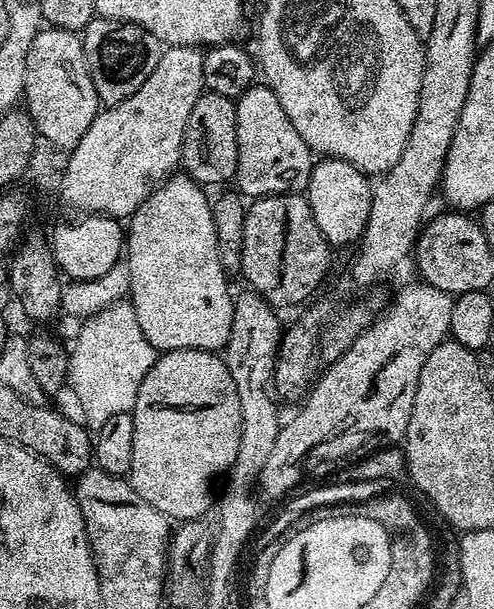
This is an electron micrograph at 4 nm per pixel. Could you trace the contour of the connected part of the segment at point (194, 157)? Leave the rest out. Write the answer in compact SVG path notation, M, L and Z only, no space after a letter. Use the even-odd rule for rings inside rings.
M204 91L197 102L193 102L193 110L189 110L189 122L185 126L181 168L201 186L234 181L237 170L237 118L232 97Z

